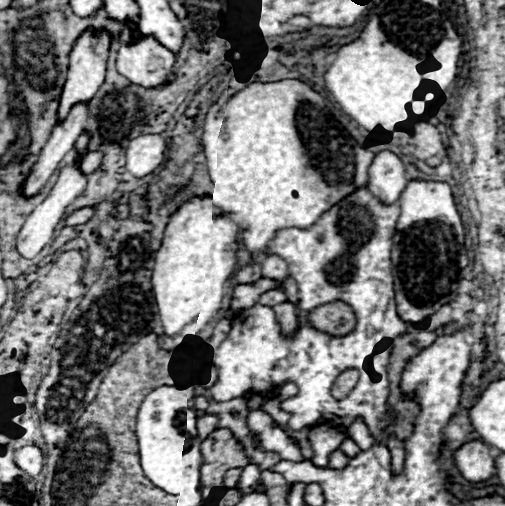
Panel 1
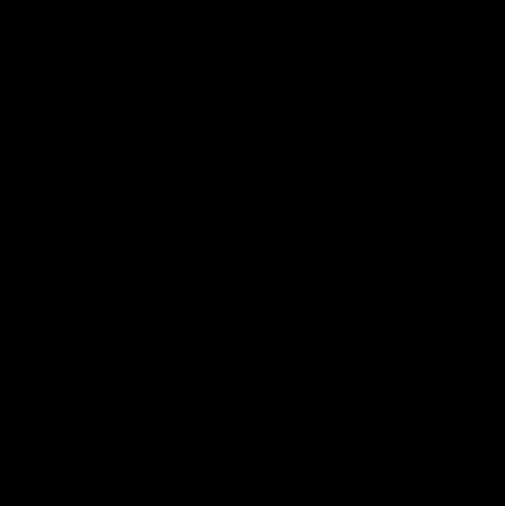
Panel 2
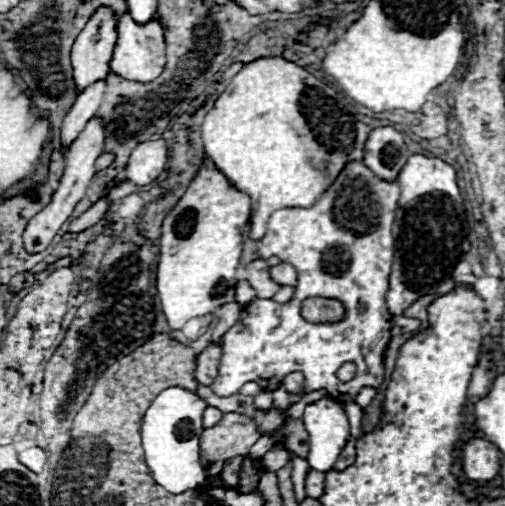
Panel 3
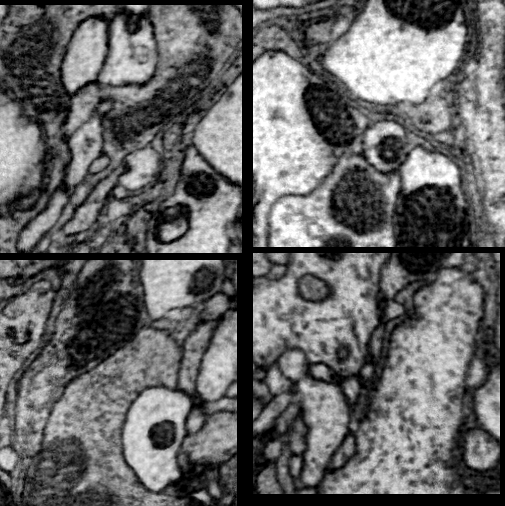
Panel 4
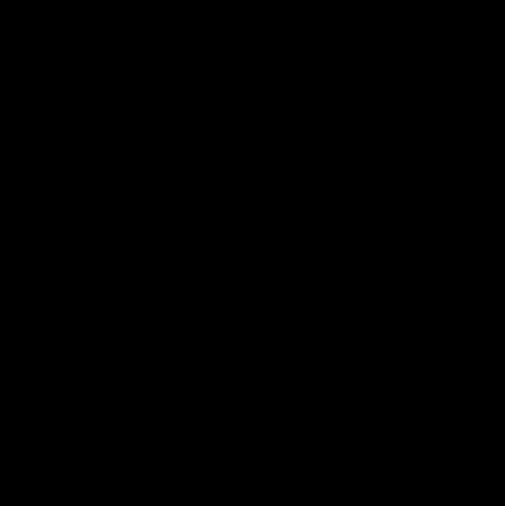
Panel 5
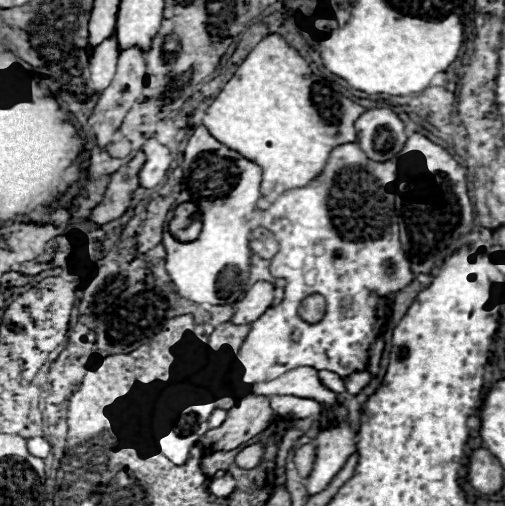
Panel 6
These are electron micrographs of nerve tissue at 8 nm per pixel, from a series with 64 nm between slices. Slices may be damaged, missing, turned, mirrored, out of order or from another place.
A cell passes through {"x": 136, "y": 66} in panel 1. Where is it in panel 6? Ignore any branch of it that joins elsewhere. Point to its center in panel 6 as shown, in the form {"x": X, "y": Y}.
{"x": 140, "y": 12}

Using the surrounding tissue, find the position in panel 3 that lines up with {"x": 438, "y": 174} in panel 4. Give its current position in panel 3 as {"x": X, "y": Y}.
{"x": 437, "y": 174}

